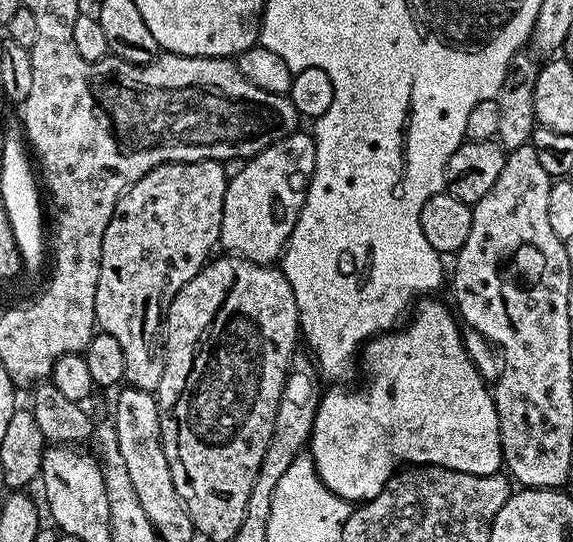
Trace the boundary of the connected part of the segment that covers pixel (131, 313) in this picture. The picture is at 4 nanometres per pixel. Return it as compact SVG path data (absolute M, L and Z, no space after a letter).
M196 160L195 162L187 162L186 164L160 164L158 168L152 168L143 178L139 178L139 182L131 185L126 192L121 194L119 202L115 206L115 214L111 214L111 222L107 222L107 230L103 230L103 242L101 243L101 257L99 258L99 286L95 290L95 314L97 315L97 328L102 332L111 334L111 338L119 341L119 346L123 346L123 359L127 361L127 370L125 371L124 383L131 388L139 390L147 390L156 393L159 386L159 378L163 378L163 370L165 369L165 338L163 335L163 325L165 322L165 313L168 312L171 302L175 298L175 294L179 294L179 290L183 290L183 286L187 286L187 282L191 282L191 278L195 278L199 274L199 270L204 268L207 261L214 255L213 247L218 247L221 238L221 223L223 222L223 198L227 194L227 186L229 185L229 176L225 172L226 165L219 160Z

